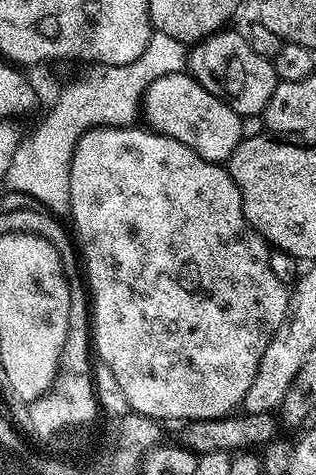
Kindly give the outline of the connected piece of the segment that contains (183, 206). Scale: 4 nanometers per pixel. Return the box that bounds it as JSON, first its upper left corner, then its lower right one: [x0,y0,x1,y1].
[70,125,290,421]

